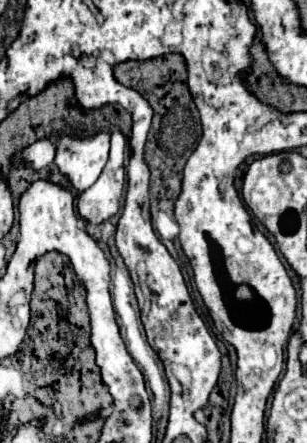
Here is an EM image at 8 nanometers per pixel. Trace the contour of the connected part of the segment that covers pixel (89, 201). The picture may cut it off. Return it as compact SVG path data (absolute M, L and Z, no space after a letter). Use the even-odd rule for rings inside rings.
M115 131L111 133L111 151L105 171L95 181L95 185L89 187L89 191L83 191L79 195L79 215L95 225L105 223L109 217L113 217L119 211L119 197L123 193L123 183L125 183L125 137L119 131Z

